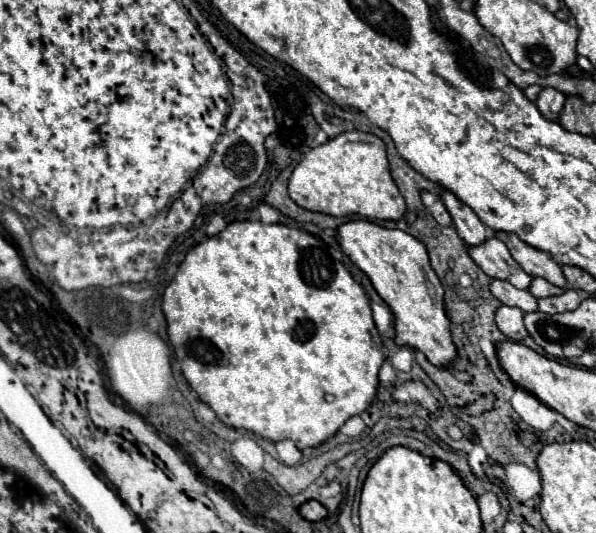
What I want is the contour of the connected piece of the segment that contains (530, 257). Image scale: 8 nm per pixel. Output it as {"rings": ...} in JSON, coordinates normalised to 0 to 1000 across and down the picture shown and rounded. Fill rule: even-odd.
{"rings":[[[829,437],[839,452],[849,456],[849,463],[856,467],[862,490],[889,516],[889,520],[909,520],[919,531],[933,535],[933,538],[950,538],[950,523],[943,516],[940,497],[916,475],[906,467],[896,467],[889,460],[883,460],[879,452],[872,452],[866,441],[859,437]]]}

